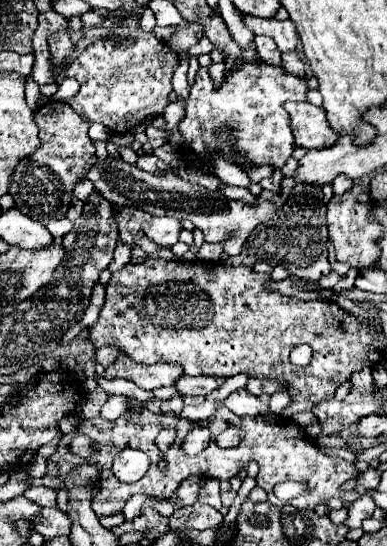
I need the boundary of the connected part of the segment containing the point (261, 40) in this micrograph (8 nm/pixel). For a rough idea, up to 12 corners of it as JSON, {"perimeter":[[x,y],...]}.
{"perimeter":[[255,37],[261,59],[281,65],[281,51],[271,37]]}

